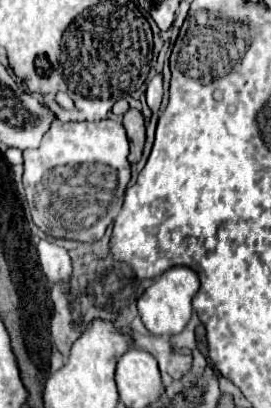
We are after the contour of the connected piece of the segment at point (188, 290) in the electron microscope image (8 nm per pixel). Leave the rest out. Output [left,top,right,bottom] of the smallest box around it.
[138,267,200,337]

